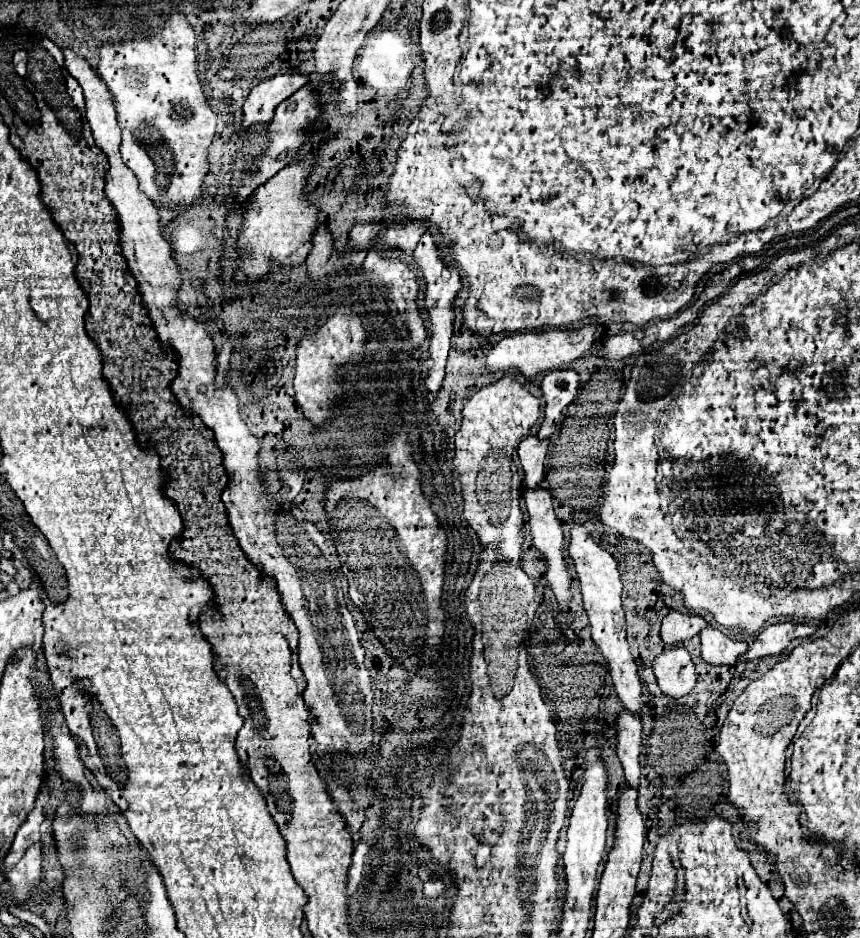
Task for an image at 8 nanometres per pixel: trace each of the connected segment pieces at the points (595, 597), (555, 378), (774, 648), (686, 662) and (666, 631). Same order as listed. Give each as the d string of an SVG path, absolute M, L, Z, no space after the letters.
M574 526L570 530L570 548L568 554L574 560L576 574L580 578L580 588L582 588L582 598L584 598L584 610L590 620L590 630L592 630L592 640L604 654L612 682L616 688L616 694L624 708L628 712L634 712L640 716L642 708L642 680L638 676L638 666L634 664L634 658L630 654L630 646L626 642L626 620L624 620L624 610L622 610L622 582L620 574L616 568L616 560L612 554L608 554L604 548L592 542L588 532L582 526Z
M552 370L542 380L542 396L544 396L544 420L538 430L538 440L548 440L556 424L562 418L564 406L576 398L578 376L574 370Z
M794 622L774 624L774 626L766 628L756 638L754 646L746 652L746 656L750 660L756 660L756 658L762 658L762 656L780 654L792 640L804 638L804 636L812 636L814 632L816 632L816 626L812 626L812 624L794 624Z
M672 648L656 656L654 674L660 690L670 698L682 698L696 686L694 664L684 648Z
M670 612L664 620L662 620L662 628L660 628L660 638L664 644L678 644L678 642L686 642L690 638L694 638L696 634L702 632L702 628L706 628L706 620L702 616L696 614L682 614L682 612Z

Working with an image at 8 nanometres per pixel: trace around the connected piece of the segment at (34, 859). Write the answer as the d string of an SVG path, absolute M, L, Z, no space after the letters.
M32 844L22 860L12 868L6 870L6 882L16 892L18 900L28 900L32 894L32 888L40 882L40 872L42 872L42 862L40 862L40 844Z

